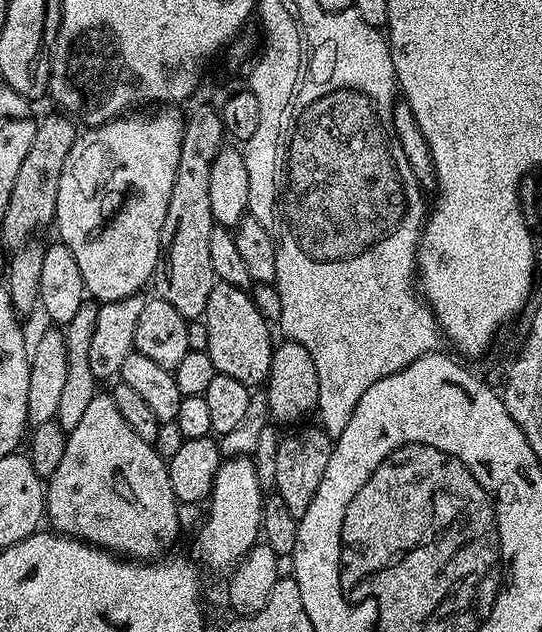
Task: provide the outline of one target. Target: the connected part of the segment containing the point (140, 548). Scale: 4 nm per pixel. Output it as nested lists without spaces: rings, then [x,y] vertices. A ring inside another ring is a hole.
[[[113,394],[92,397],[84,417],[67,434],[64,457],[45,489],[45,518],[59,535],[81,539],[131,561],[163,558],[178,539],[180,504],[172,493],[167,460],[124,421]]]

